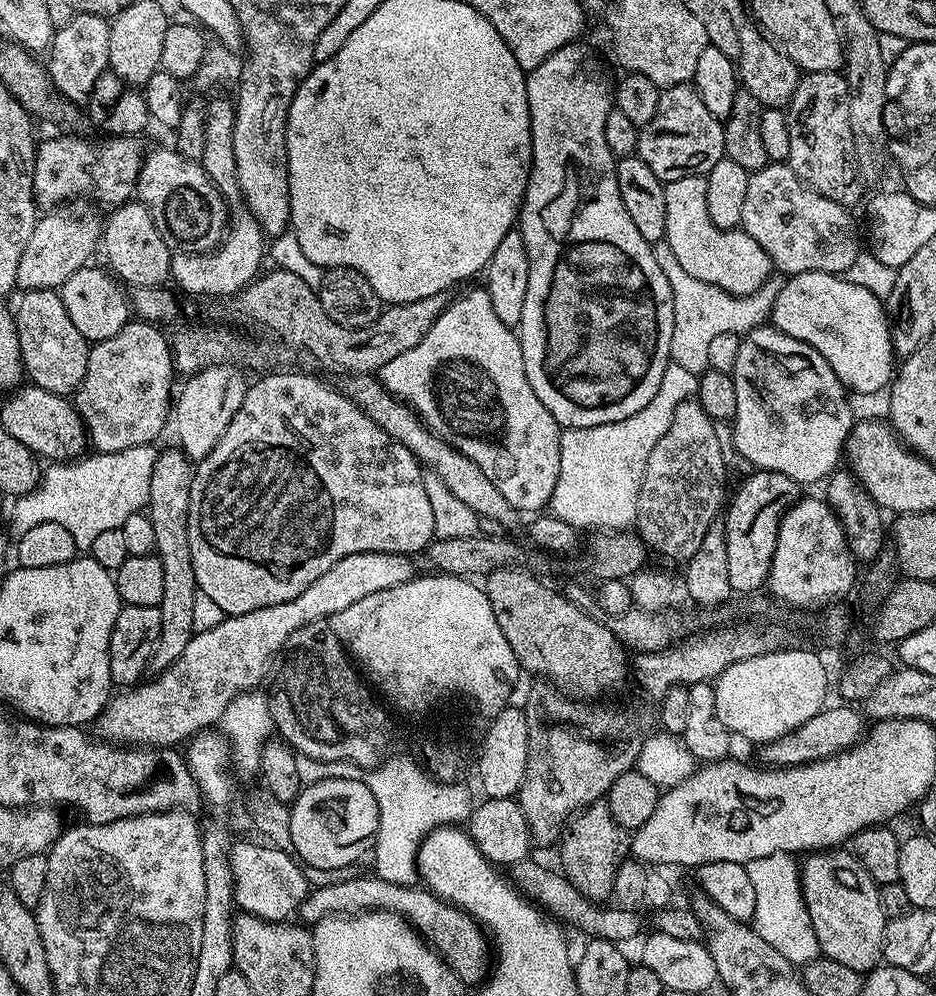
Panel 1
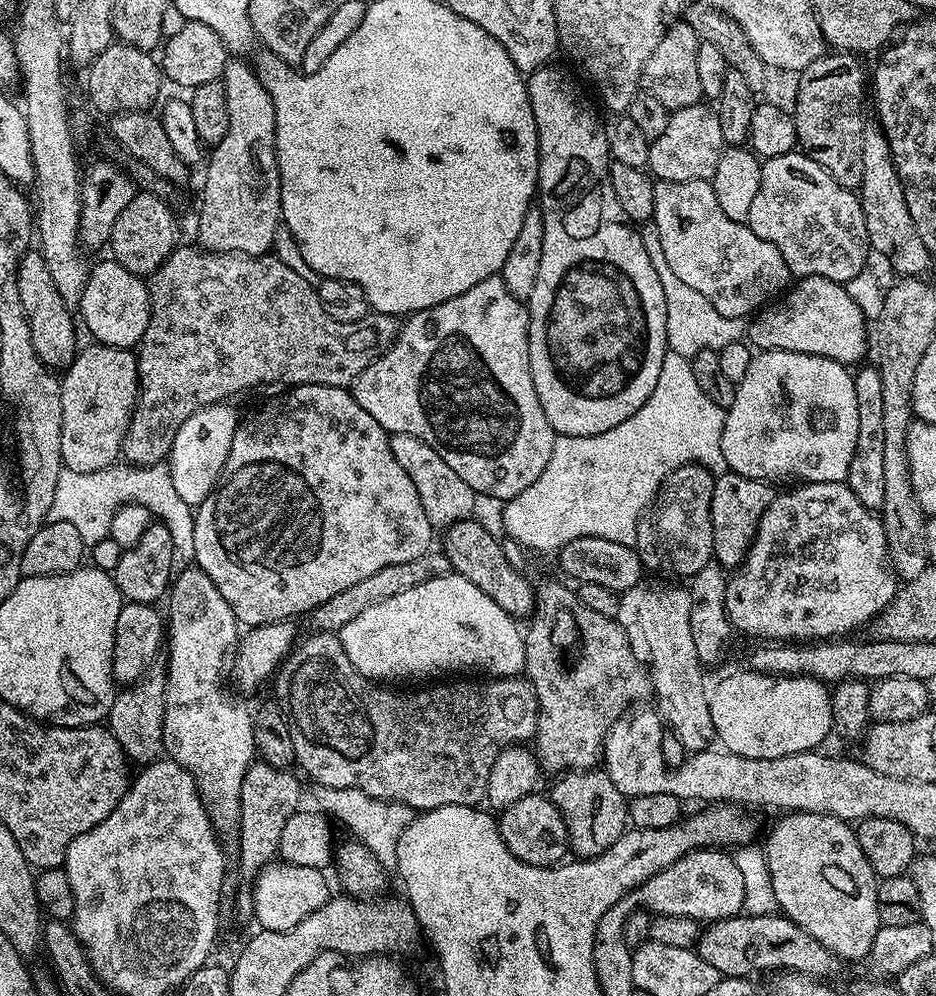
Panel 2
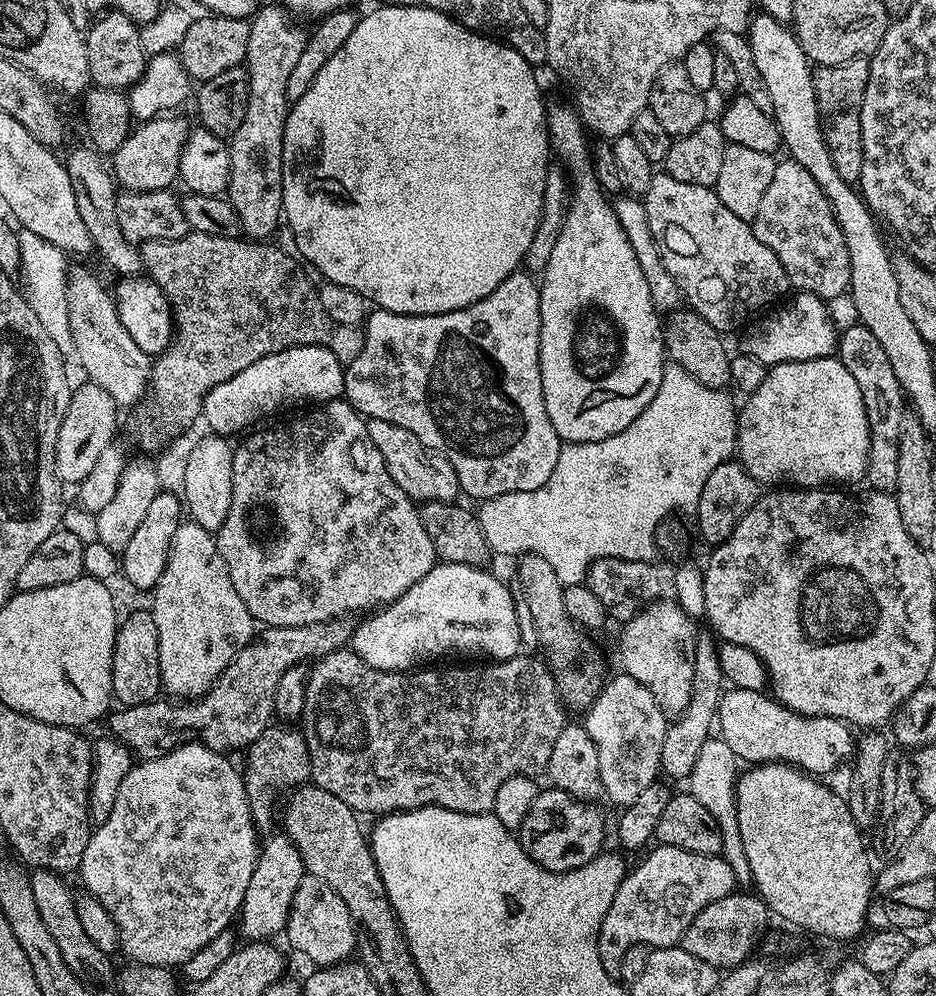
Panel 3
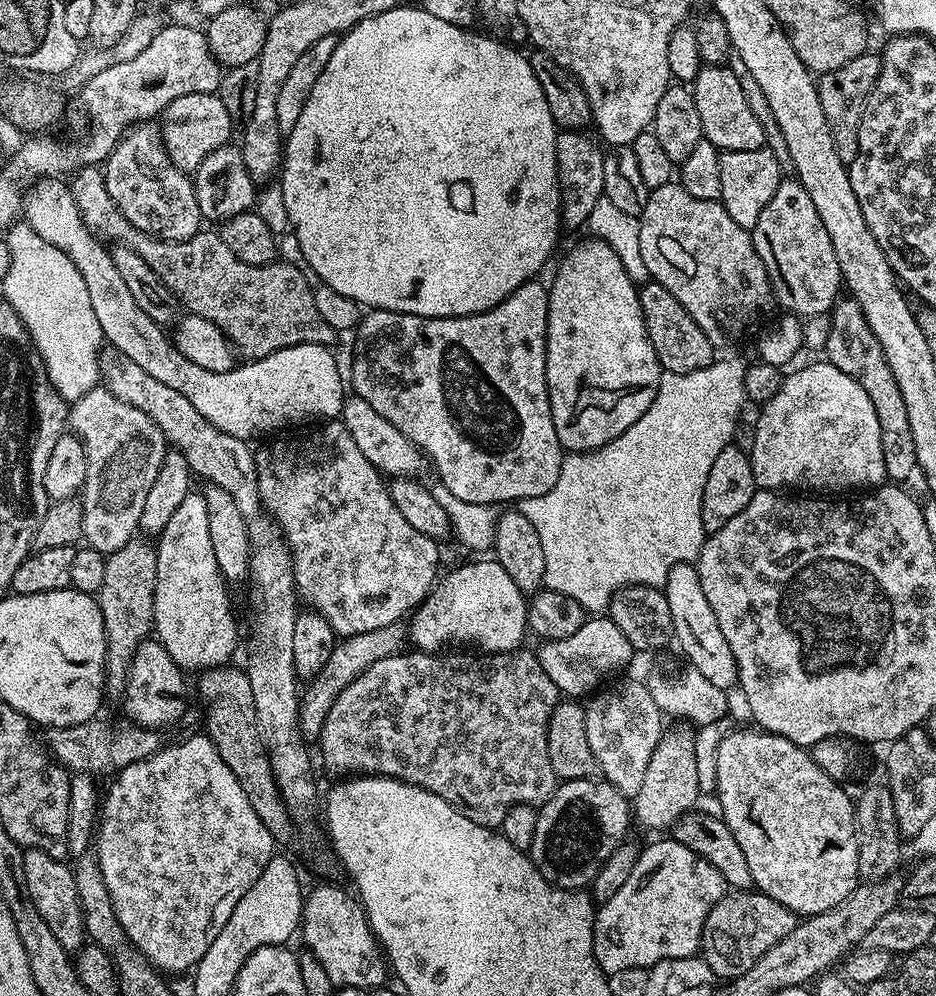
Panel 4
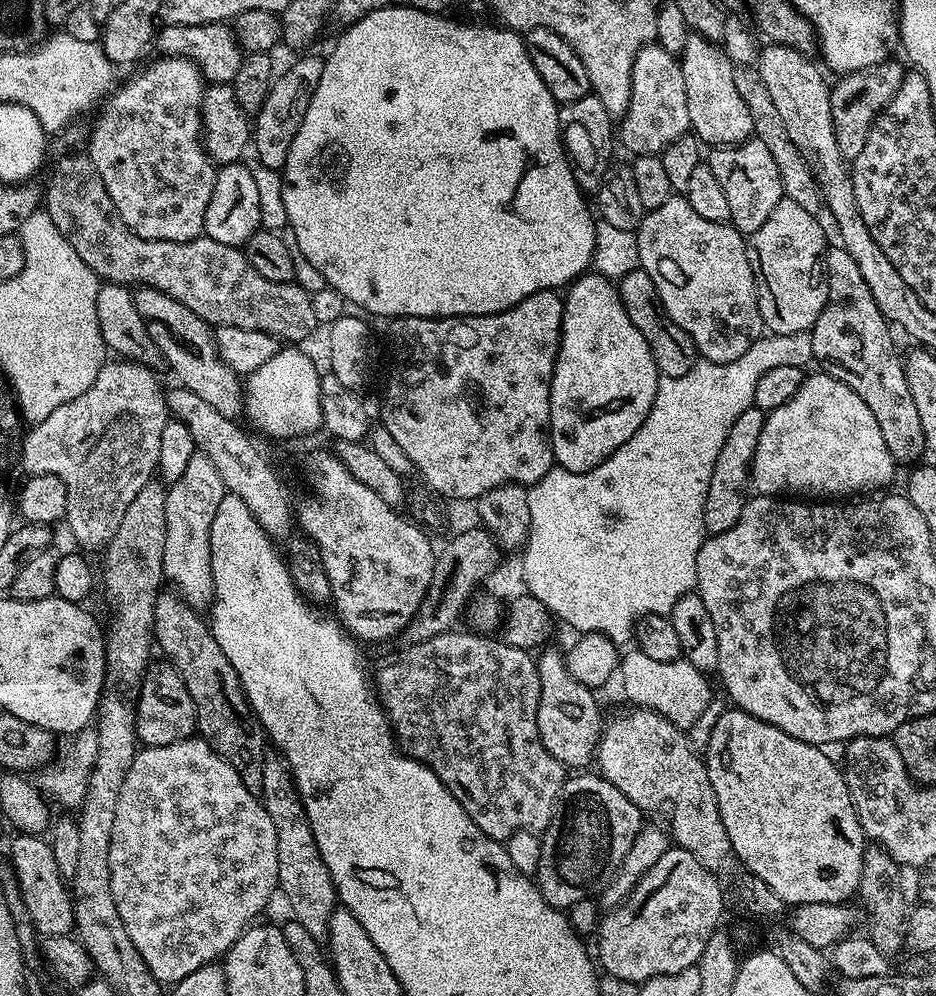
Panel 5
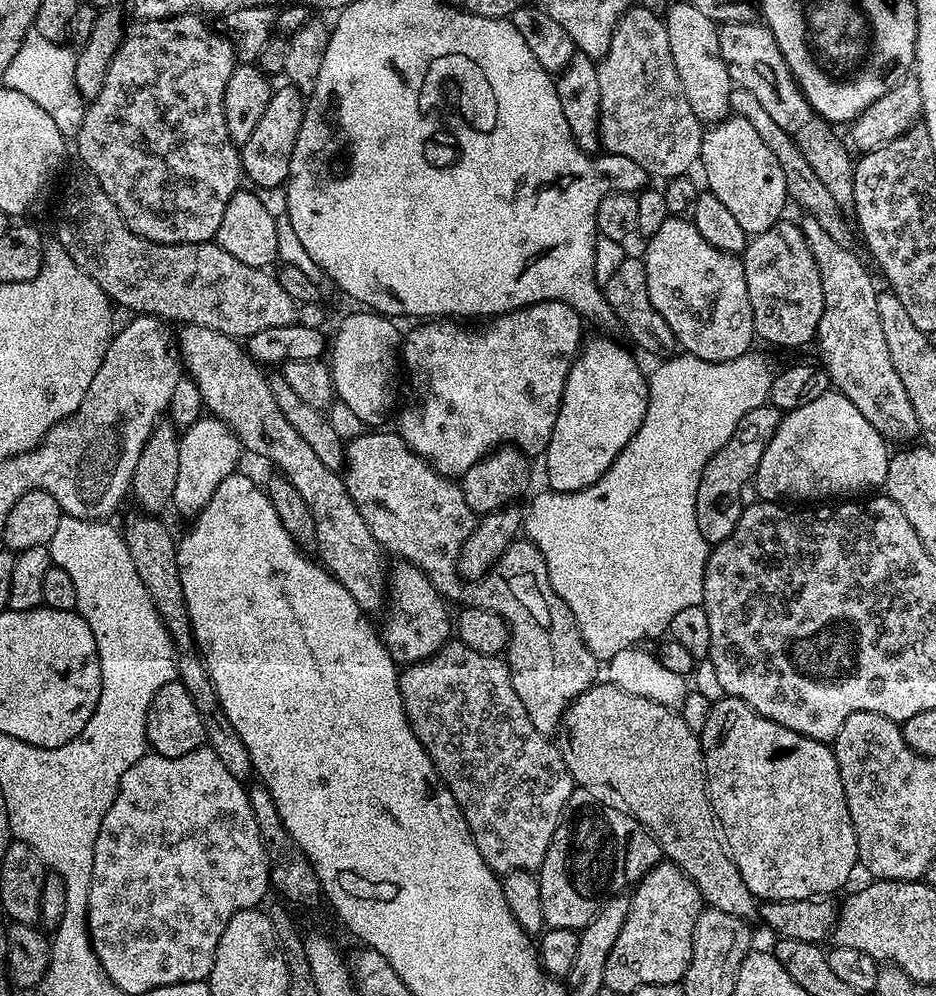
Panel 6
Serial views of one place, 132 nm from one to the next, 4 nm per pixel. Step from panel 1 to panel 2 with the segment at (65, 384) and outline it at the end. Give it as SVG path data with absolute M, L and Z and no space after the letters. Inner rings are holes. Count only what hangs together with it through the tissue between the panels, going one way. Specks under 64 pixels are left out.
M29 250L20 259L18 266L18 294L22 294L22 306L30 322L30 338L34 338L34 350L38 358L50 370L64 370L76 357L76 326L72 322L71 309L58 294L58 286L54 286L54 278L50 278L50 270L46 266L44 256L39 250Z

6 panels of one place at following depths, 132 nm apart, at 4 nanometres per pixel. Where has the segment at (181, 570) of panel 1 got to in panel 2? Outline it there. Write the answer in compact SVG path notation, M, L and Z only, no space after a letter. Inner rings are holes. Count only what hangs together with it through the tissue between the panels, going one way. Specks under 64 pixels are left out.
M153 662L148 671L130 686L119 689L112 697L112 705L106 717L106 727L114 734L118 746L136 766L147 766L161 759L164 752L164 711L166 710L166 668Z

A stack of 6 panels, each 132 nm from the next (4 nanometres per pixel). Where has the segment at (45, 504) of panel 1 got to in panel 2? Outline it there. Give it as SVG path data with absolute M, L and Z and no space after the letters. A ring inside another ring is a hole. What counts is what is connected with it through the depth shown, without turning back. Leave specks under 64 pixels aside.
M117 462L110 468L94 470L90 474L82 474L78 470L61 467L57 485L54 486L54 502L50 502L48 520L70 522L74 526L74 530L78 530L78 534L82 534L84 545L91 546L109 539L108 531L114 514L122 505L133 502L146 506L152 511L153 517L158 518L159 523L168 527L177 553L181 557L192 556L194 550L194 522L196 521L194 508L193 505L182 502L181 496L174 490L174 481L170 479L170 470L167 463L164 462L147 466L133 466L127 462Z

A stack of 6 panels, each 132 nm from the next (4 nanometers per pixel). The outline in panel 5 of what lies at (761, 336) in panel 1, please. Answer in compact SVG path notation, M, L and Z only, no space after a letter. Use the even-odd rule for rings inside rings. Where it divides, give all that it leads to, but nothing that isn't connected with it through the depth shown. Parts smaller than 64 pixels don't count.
M809 375L790 402L767 413L750 469L750 484L757 493L775 497L803 494L808 498L852 498L857 494L872 494L887 489L884 487L895 478L898 465L890 450L886 450L882 430L878 430L874 414L870 414L870 406L866 406L866 402L862 402L850 386L830 375L819 375Z

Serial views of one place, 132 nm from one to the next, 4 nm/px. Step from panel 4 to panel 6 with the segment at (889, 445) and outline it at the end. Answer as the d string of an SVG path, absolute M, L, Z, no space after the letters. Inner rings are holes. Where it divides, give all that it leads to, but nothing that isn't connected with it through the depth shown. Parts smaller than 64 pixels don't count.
M805 215L803 219L799 221L800 229L806 238L806 246L810 246L810 254L814 254L814 262L818 262L818 274L822 278L824 295L824 309L814 341L815 347L820 347L819 363L828 373L831 387L850 398L854 406L858 406L858 411L866 417L866 422L870 422L870 426L874 426L874 430L882 434L885 442L891 442L893 445L896 443L896 446L907 445L919 437L920 426L910 398L907 397L906 388L890 360L889 347L886 346L885 335L882 334L876 301L878 288L872 285L872 276L868 273L867 266L855 256L852 248L834 242L834 238L830 238L830 234L822 230L822 225L813 216Z

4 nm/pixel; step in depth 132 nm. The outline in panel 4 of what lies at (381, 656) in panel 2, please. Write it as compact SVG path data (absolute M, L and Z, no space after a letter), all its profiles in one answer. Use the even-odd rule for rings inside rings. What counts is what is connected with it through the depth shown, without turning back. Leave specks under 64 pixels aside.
M495 558L476 560L473 564L464 564L456 568L448 577L441 579L428 593L424 603L415 609L410 623L410 640L421 652L436 652L439 644L473 644L473 649L481 653L515 652L521 647L524 632L528 627L528 604L525 593L514 586L514 578L502 570L502 566Z

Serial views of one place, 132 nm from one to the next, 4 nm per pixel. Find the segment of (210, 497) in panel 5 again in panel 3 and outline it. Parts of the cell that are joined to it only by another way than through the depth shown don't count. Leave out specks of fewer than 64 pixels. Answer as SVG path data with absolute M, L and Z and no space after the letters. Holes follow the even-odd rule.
M182 522L174 534L166 570L151 593L150 611L158 626L158 654L160 655L160 683L163 691L172 698L199 698L209 692L212 683L224 673L226 666L254 638L254 621L246 602L238 598L234 582L222 562L222 554L216 545L216 537L202 526Z

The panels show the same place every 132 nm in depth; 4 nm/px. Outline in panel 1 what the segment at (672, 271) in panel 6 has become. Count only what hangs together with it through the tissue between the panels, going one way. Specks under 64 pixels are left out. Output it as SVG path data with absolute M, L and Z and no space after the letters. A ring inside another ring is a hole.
M687 176L665 183L666 194L666 234L670 250L674 250L674 258L678 258L678 266L690 274L690 278L698 278L702 282L712 283L732 296L748 297L756 292L773 275L772 259L742 230L735 233L732 240L731 231L714 226L710 222L710 210L706 210L707 176Z

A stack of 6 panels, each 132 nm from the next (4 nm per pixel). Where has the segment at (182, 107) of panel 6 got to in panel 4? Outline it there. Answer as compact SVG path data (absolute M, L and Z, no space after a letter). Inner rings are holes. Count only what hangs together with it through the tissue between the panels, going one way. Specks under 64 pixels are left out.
M155 123L137 124L125 132L116 144L116 149L108 155L102 165L104 185L114 202L117 212L140 232L156 236L159 240L188 240L202 228L202 217L198 210L196 185L193 177L178 166L174 166L164 148L164 138Z

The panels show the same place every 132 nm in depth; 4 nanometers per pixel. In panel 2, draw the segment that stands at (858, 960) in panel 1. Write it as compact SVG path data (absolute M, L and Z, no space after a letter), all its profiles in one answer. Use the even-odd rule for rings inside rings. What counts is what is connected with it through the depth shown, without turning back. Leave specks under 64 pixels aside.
M790 812L768 832L762 843L776 908L793 920L810 938L818 938L826 950L845 962L867 961L874 934L882 926L878 918L878 877L858 846L855 827L825 812Z

